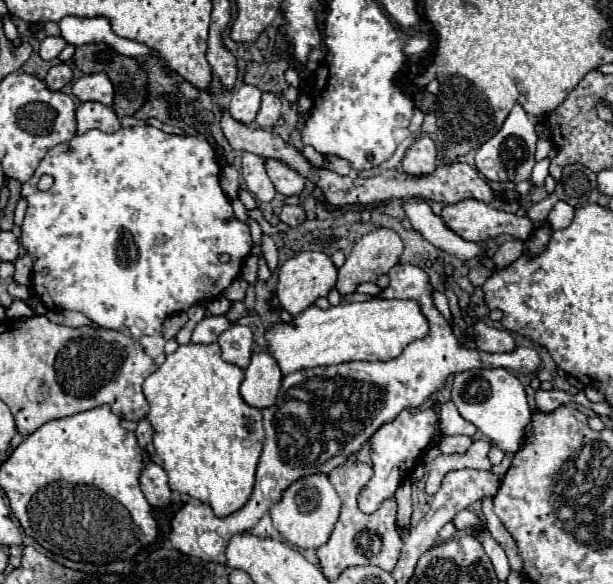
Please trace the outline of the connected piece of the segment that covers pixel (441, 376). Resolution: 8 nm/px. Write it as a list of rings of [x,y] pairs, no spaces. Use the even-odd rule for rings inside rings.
[[[396,264],[388,272],[388,278],[390,284],[378,294],[378,298],[416,300],[430,324],[430,332],[424,338],[410,342],[394,360],[346,362],[284,376],[276,404],[262,412],[266,438],[250,500],[240,510],[224,518],[218,518],[204,502],[184,504],[172,518],[170,542],[176,550],[188,556],[226,564],[224,540],[227,543],[234,534],[252,530],[270,506],[280,502],[282,492],[292,482],[312,474],[330,474],[358,452],[382,424],[392,422],[406,408],[420,408],[434,392],[444,388],[450,376],[472,368],[506,368],[522,374],[534,374],[538,370],[540,356],[536,348],[514,348],[512,352],[494,354],[478,348],[466,348],[464,342],[454,336],[446,318],[436,310],[432,300],[434,288],[422,268]]]

